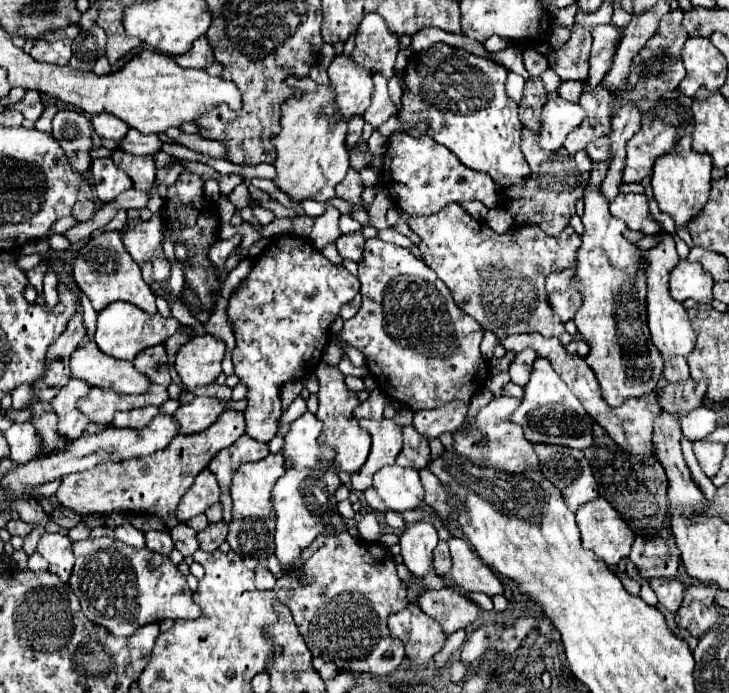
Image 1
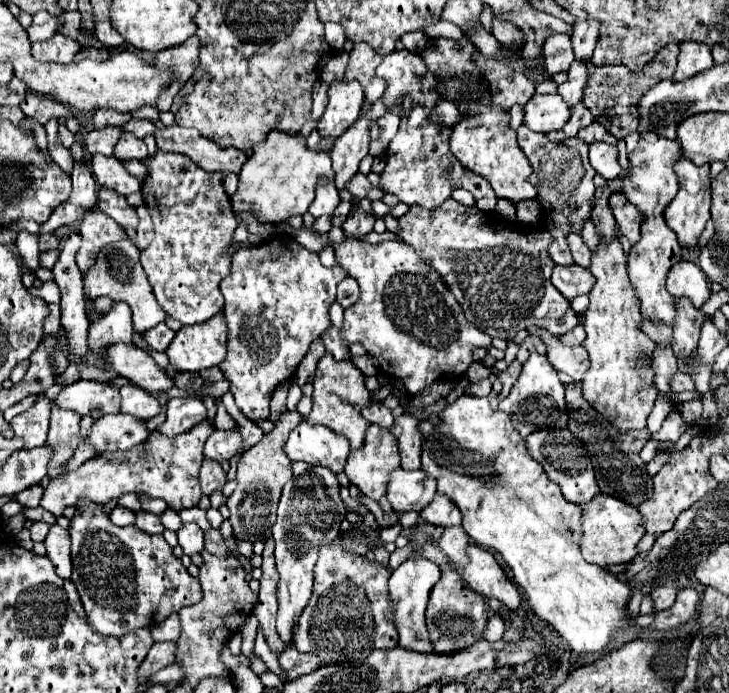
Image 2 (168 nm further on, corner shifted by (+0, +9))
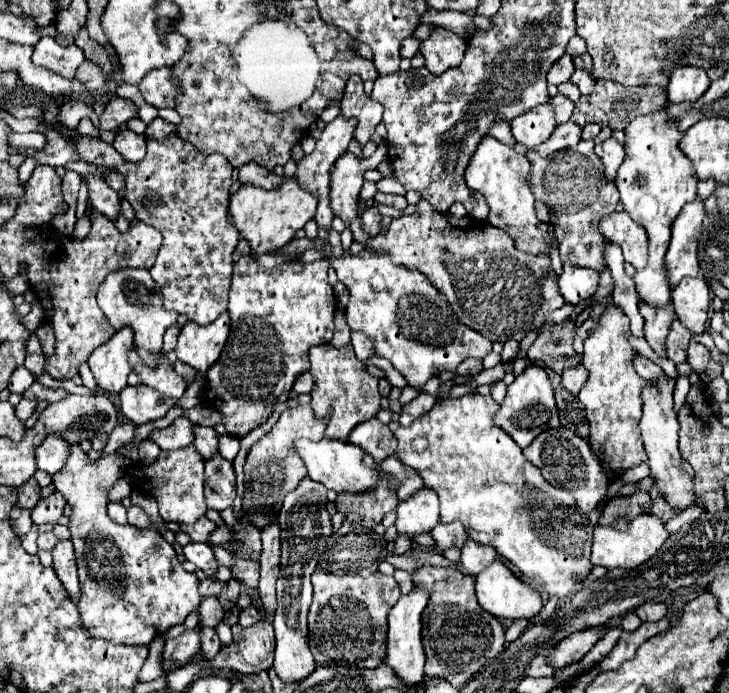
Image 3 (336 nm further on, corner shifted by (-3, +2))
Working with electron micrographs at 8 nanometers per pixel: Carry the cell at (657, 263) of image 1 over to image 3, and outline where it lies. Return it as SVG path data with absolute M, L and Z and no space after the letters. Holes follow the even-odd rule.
M664 110L650 114L650 116L638 116L632 120L632 124L626 126L626 158L618 168L616 176L616 188L620 192L624 210L630 214L630 218L638 224L642 224L648 232L648 264L644 270L634 274L634 284L638 290L640 300L646 304L652 304L654 308L664 308L664 304L670 302L670 282L668 282L668 270L664 264L664 256L670 244L670 226L674 218L680 214L682 206L696 196L696 174L692 172L690 160L680 152L678 142L682 134L676 130L676 122L668 120L668 114Z

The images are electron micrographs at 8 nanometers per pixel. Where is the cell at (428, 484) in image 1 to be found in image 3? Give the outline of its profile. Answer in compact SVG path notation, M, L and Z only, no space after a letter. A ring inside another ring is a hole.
M452 522L452 524L436 524L436 528L432 528L430 536L434 538L438 548L450 548L450 546L462 546L466 542L466 532L464 526L460 522Z

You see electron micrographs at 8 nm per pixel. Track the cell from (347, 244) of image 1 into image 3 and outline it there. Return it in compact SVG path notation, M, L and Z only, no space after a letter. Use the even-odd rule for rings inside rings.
M374 206L366 208L362 212L360 220L362 220L362 228L368 232L368 236L376 236L380 232L380 214L378 214L378 210Z

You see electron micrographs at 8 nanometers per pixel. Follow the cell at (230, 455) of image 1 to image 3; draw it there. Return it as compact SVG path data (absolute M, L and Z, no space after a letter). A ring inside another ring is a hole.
M206 426L196 428L194 446L204 456L204 460L210 460L214 454L218 454L218 440L220 436L214 432L214 428L206 428Z

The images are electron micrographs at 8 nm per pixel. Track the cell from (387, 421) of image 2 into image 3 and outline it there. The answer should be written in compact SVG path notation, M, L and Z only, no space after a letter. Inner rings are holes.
M370 418L362 424L358 424L350 438L352 444L358 444L360 448L366 448L368 454L372 458L376 458L376 462L382 462L384 458L392 456L396 452L396 438L390 432L390 428L386 424L382 424L376 418Z

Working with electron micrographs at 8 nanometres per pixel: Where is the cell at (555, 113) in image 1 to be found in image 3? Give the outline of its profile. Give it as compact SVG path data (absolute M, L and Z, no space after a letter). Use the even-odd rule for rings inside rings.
M550 102L540 104L510 122L514 138L526 148L536 148L556 130L554 108Z

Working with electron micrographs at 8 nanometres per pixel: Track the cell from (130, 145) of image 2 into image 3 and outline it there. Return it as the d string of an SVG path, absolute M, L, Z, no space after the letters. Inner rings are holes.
M120 130L116 134L116 140L112 142L112 146L124 156L124 160L128 162L138 162L146 156L146 140L138 134L134 134L132 130Z

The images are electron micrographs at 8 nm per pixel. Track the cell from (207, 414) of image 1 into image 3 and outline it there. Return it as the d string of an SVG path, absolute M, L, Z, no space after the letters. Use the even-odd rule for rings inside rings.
M180 416L176 418L168 428L154 430L150 434L150 440L154 440L162 450L178 450L194 444L194 424L186 418Z

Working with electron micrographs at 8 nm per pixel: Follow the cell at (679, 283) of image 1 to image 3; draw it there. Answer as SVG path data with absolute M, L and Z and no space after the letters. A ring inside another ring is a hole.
M684 278L672 290L672 306L678 320L692 332L702 334L710 310L710 290L704 278Z

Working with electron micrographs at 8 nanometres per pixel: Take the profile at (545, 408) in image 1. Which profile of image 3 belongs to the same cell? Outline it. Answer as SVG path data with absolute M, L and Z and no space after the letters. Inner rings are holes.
M530 366L526 368L516 380L508 386L508 394L500 406L500 410L494 414L494 424L506 430L512 440L526 448L538 434L544 432L544 428L558 428L558 408L554 402L554 390L548 378L548 372L540 366Z

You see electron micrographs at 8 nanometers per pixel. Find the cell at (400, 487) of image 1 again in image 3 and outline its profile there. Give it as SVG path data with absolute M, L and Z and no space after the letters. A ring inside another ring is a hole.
M420 488L396 508L396 528L402 534L414 536L430 532L438 522L438 496L430 488Z

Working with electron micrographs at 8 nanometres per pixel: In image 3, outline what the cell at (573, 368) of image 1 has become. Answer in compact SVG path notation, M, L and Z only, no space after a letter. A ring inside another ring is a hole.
M576 364L576 368L566 368L562 372L562 386L572 392L572 394L578 394L580 388L584 386L588 378L588 370L584 368L584 364Z

